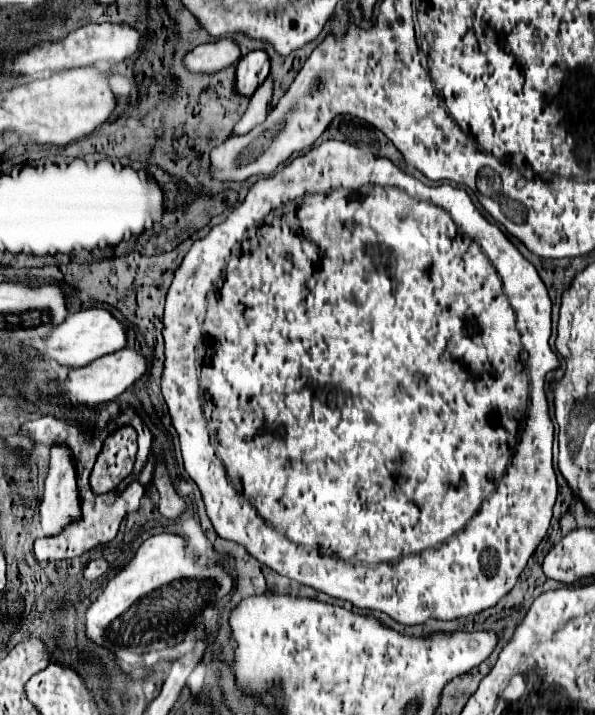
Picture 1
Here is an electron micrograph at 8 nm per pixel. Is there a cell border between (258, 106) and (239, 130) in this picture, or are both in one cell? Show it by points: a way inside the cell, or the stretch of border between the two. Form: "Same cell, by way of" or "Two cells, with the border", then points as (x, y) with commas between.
Same cell, by way of (251, 118)

